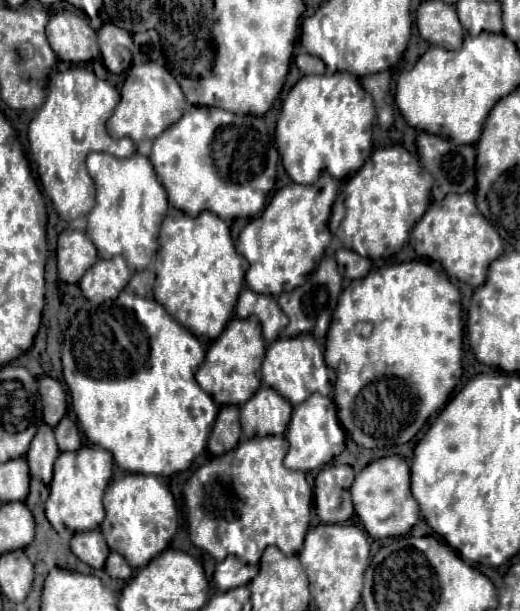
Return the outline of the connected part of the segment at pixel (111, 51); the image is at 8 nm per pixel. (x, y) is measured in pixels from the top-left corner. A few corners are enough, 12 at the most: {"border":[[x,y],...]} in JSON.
{"border":[[116,25],[98,31],[110,73],[130,67],[132,37]]}

